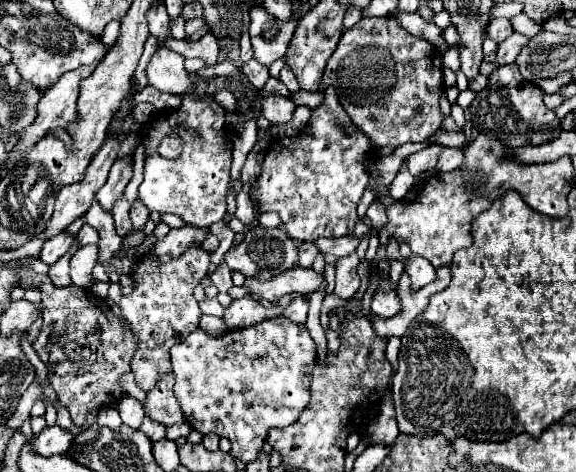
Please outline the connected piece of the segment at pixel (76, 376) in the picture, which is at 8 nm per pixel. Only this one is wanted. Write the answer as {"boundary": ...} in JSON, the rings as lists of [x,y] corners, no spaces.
{"boundary":[[[33,269],[19,271],[17,287],[41,291],[45,311],[33,349],[45,363],[51,387],[59,403],[71,413],[73,423],[81,425],[93,409],[105,407],[109,401],[119,401],[123,397],[119,377],[131,371],[135,343],[133,331],[123,329],[123,323],[115,317],[107,301],[77,285],[55,287],[49,275],[39,275]]]}

